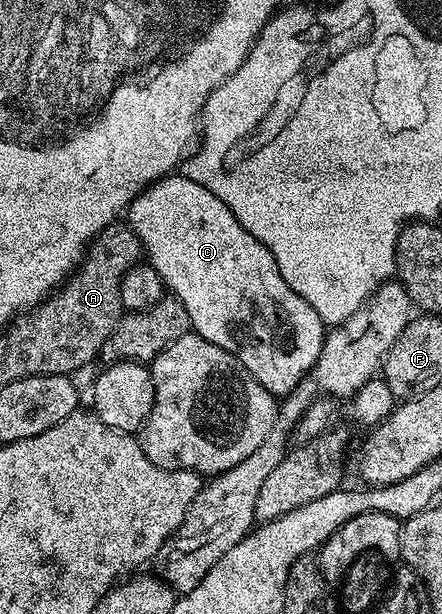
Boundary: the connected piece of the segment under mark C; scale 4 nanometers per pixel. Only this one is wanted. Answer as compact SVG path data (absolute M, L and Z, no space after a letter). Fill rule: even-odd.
M183 173L165 175L130 204L126 222L140 239L147 262L156 270L165 288L186 305L195 334L237 355L248 372L272 395L285 397L304 380L318 361L318 353L322 353L326 325L322 317L282 281L282 273L278 273L270 249L266 249L258 237L246 233L238 217L234 217L210 189L202 189L198 181Z

